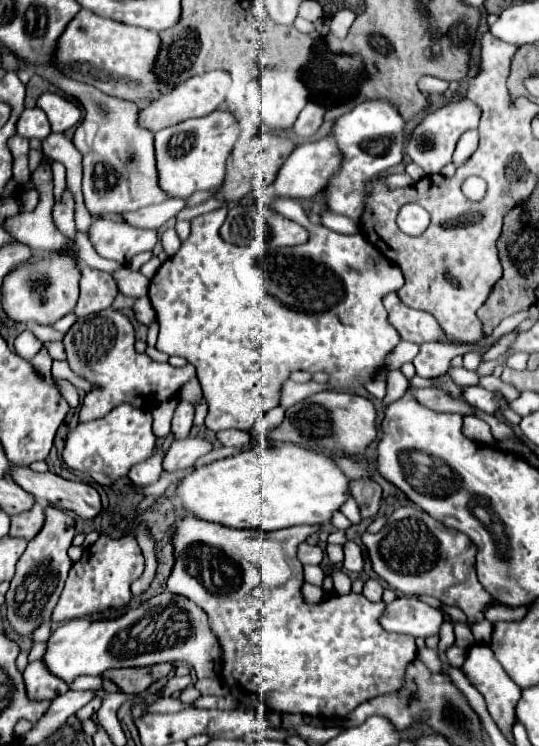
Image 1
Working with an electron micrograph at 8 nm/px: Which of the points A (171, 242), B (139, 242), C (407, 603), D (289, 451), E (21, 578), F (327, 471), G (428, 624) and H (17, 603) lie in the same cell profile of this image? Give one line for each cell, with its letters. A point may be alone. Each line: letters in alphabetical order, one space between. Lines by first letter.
A
B
C G
D F
E H

